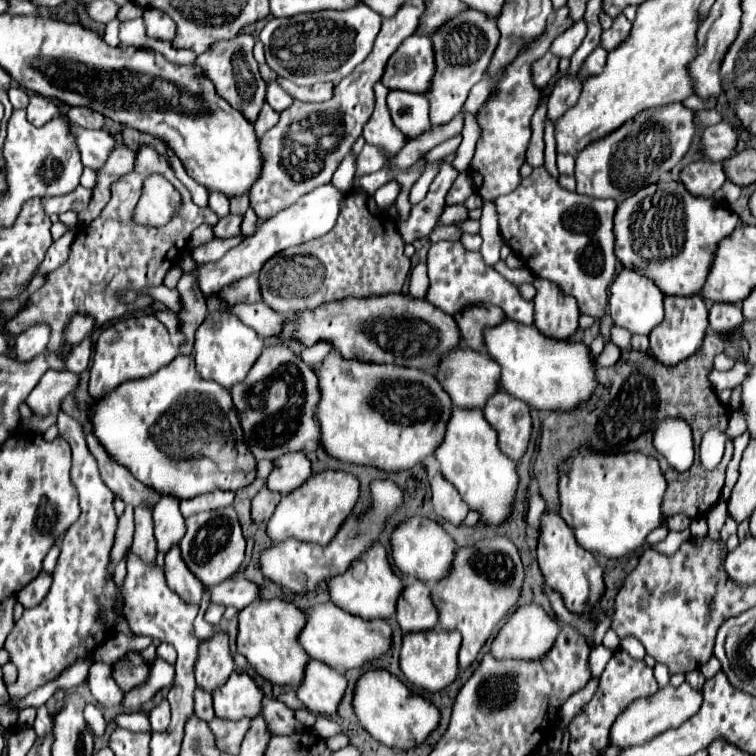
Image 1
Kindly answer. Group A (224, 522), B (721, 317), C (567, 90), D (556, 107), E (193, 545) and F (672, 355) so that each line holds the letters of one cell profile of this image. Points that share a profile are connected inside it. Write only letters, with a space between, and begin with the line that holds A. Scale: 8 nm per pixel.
A E
B
C D
F

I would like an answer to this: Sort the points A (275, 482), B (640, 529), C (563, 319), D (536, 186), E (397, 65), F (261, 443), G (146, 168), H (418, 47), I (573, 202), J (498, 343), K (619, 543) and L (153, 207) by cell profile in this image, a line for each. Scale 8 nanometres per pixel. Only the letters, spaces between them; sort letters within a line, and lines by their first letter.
A
B K
C
D I
E H
F
G
J
L

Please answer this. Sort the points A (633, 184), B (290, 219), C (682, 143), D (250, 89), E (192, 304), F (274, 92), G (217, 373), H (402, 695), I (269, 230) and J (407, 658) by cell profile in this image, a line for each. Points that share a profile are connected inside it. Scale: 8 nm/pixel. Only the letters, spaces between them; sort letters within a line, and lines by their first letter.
A C
B I
D
E
F
G
H
J

